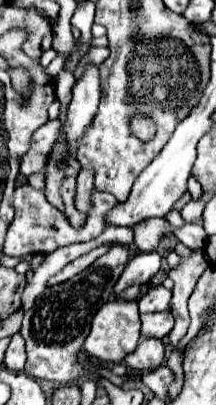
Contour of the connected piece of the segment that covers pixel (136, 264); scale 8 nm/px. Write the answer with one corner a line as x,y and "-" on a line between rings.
155,250
133,256
113,288
115,298
119,298
119,294
133,284
147,284
159,270
161,270
161,256

